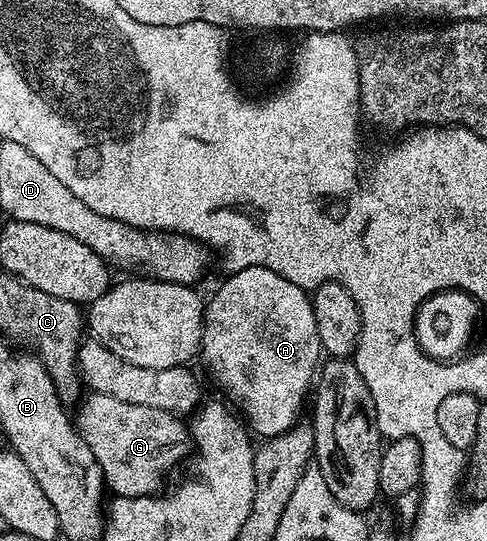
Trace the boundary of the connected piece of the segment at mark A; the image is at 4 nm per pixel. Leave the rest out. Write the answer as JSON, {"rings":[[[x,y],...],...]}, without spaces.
{"rings":[[[247,267],[233,271],[227,278],[213,293],[212,300],[207,300],[199,354],[204,357],[204,363],[208,366],[209,373],[216,378],[217,385],[232,398],[231,406],[243,416],[247,426],[255,434],[257,431],[260,437],[281,435],[295,427],[301,418],[300,410],[303,407],[305,410],[322,359],[311,298],[306,294],[305,288],[286,281],[286,277],[278,277],[278,273],[265,267]]]}

